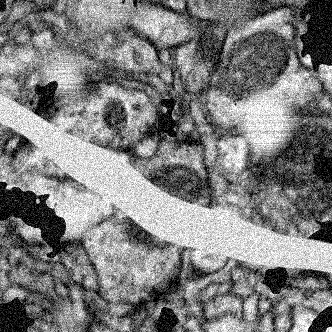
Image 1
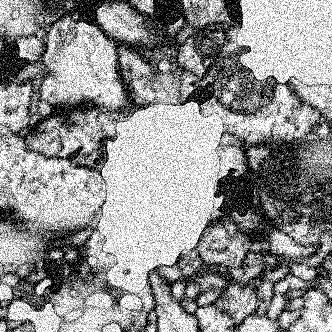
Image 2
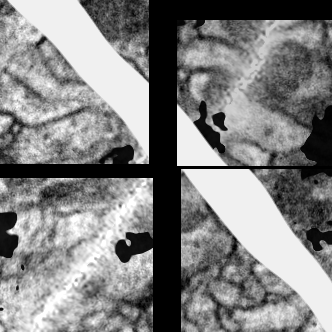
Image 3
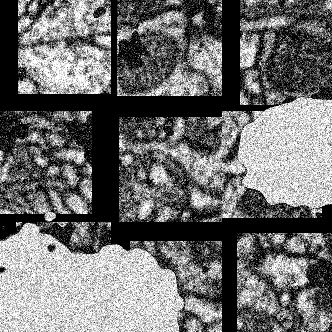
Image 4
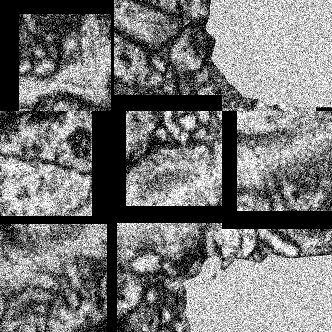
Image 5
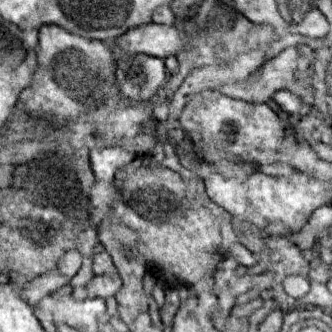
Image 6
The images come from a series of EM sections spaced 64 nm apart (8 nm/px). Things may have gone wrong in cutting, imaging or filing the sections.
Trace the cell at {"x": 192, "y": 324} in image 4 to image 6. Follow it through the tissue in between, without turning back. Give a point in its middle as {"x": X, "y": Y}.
{"x": 47, "y": 323}

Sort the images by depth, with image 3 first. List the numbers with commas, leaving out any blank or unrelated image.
3, 6, 4, 1, 5, 2

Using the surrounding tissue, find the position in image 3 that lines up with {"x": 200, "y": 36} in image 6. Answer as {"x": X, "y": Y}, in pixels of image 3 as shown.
{"x": 122, "y": 29}

